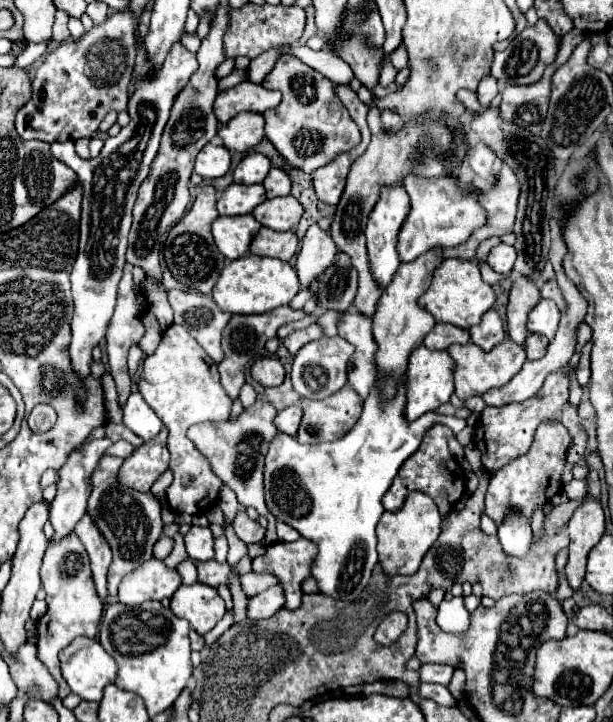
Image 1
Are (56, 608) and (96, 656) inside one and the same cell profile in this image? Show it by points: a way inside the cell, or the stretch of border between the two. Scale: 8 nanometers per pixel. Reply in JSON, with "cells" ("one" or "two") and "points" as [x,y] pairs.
{"cells":"two","points":[[71,693],[69,685],[61,674],[58,655],[61,653],[61,650],[64,650],[79,636],[96,637]]}

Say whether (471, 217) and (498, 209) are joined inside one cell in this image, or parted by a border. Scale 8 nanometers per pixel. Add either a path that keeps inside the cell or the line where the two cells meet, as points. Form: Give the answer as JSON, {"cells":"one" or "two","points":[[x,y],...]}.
{"cells":"two","points":[[440,250],[464,245],[478,229],[488,225],[488,211],[480,203],[480,193],[482,191]]}

